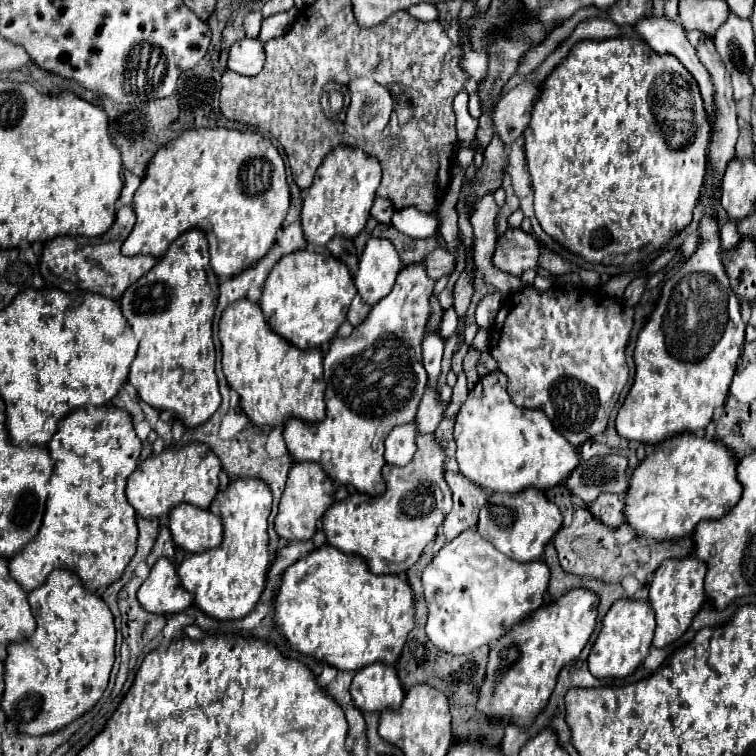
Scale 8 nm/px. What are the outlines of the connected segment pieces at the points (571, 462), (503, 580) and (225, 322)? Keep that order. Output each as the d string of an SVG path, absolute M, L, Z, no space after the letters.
M500 370L482 376L470 390L454 426L456 460L460 472L474 484L492 490L518 494L526 488L548 490L564 482L578 466L576 448L554 430L538 408L516 406L506 390L506 376Z
M476 528L460 532L424 568L422 586L428 604L426 634L430 642L450 654L468 654L496 642L508 628L544 604L550 570L538 562L516 562L498 552Z
M246 298L224 310L218 338L222 344L224 376L230 388L240 394L240 406L254 426L274 428L288 418L300 418L304 422L324 420L326 402L320 350L300 350L282 340L266 324L260 306Z

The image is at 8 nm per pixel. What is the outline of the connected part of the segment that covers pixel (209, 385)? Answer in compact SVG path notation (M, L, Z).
M190 230L178 236L168 252L158 258L158 264L138 280L138 284L130 286L122 300L120 308L132 326L134 334L138 334L140 348L132 362L128 382L136 388L138 396L156 410L172 410L178 420L182 420L188 428L196 428L204 424L220 406L218 380L214 374L214 342L212 342L212 316L218 302L218 278L214 276L208 254L208 240L202 230Z

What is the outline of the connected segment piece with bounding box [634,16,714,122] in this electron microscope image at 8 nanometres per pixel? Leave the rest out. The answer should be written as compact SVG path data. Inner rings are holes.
M644 16L636 22L634 28L658 54L672 54L688 68L688 72L696 78L696 82L700 86L700 92L706 102L708 118L710 118L710 122L714 122L714 110L712 110L714 108L712 106L714 90L710 84L710 74L700 64L694 46L686 38L684 28L678 22L670 20L668 16Z

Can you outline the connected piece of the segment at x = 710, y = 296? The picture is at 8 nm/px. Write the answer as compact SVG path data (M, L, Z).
M702 200L700 204L706 210L706 218L700 222L698 230L704 240L700 248L682 264L682 268L664 284L658 306L654 308L636 342L634 384L616 418L616 430L626 440L660 444L662 440L676 434L704 430L710 424L716 408L724 404L732 376L736 372L736 362L742 354L746 324L742 322L740 302L730 286L722 262L722 248L718 242L718 216L714 216L714 212L706 208L706 200Z

